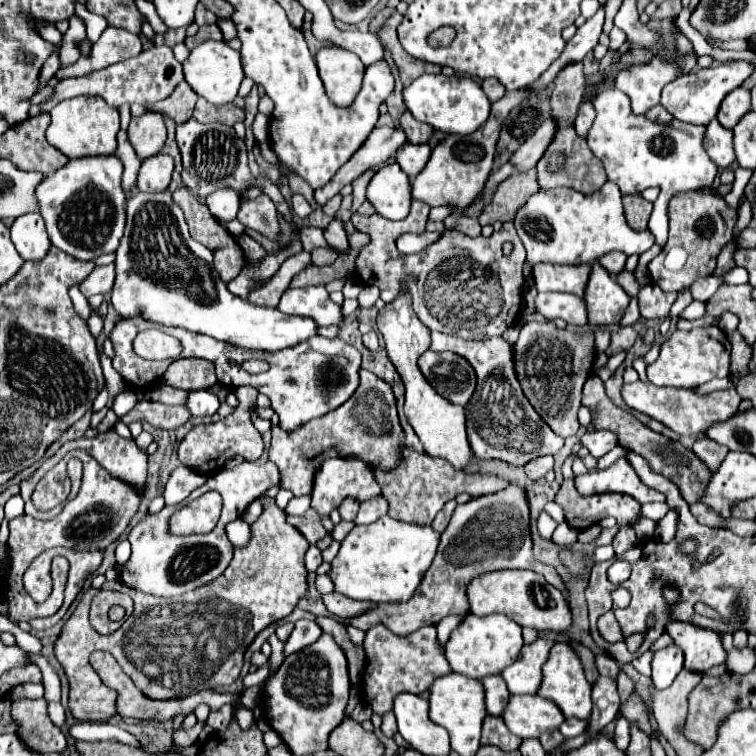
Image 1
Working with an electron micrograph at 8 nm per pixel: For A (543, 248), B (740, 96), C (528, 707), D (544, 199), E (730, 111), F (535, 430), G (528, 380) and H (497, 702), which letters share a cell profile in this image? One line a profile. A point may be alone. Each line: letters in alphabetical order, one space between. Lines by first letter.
A D
B E
C
F
G
H

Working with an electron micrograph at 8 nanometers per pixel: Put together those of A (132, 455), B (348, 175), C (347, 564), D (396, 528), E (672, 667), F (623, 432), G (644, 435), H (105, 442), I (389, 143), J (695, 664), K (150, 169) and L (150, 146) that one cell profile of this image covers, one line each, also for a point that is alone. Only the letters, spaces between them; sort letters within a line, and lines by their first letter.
A H
B I
C D
E
F G
J
K
L

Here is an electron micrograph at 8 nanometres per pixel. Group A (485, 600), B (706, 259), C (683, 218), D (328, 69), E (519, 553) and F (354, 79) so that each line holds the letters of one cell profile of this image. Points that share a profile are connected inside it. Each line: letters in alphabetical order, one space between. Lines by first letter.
A
B C
D F
E

